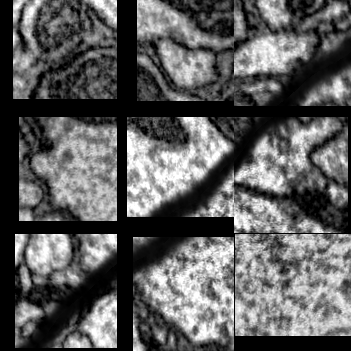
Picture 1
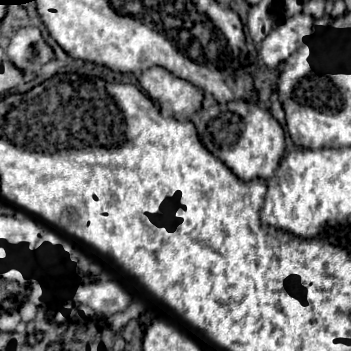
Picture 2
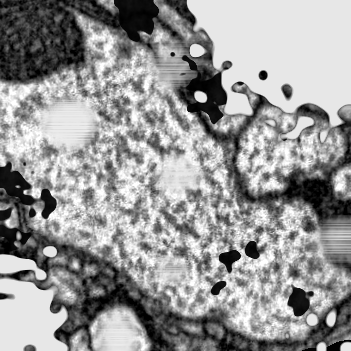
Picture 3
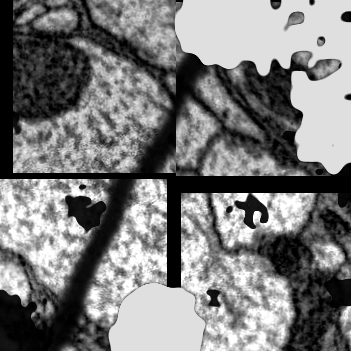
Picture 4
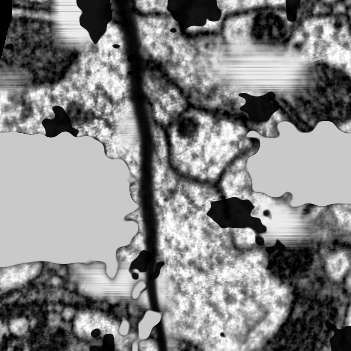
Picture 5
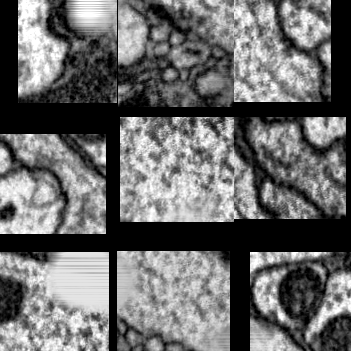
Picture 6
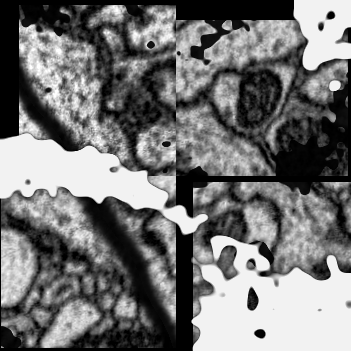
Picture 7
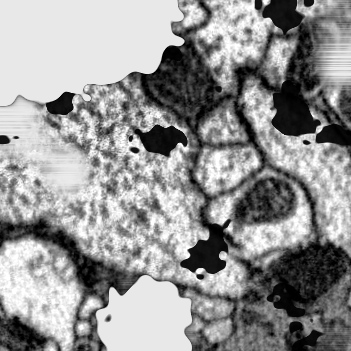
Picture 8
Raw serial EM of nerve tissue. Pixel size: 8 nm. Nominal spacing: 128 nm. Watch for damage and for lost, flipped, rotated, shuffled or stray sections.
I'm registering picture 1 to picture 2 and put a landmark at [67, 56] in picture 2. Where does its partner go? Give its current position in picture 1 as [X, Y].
[88, 16]

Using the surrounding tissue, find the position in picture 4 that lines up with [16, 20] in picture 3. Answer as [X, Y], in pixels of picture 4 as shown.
[40, 63]

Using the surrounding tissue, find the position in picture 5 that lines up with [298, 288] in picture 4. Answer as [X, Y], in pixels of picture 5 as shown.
[313, 274]

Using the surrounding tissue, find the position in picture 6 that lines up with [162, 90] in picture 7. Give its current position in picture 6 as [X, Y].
[283, 164]

